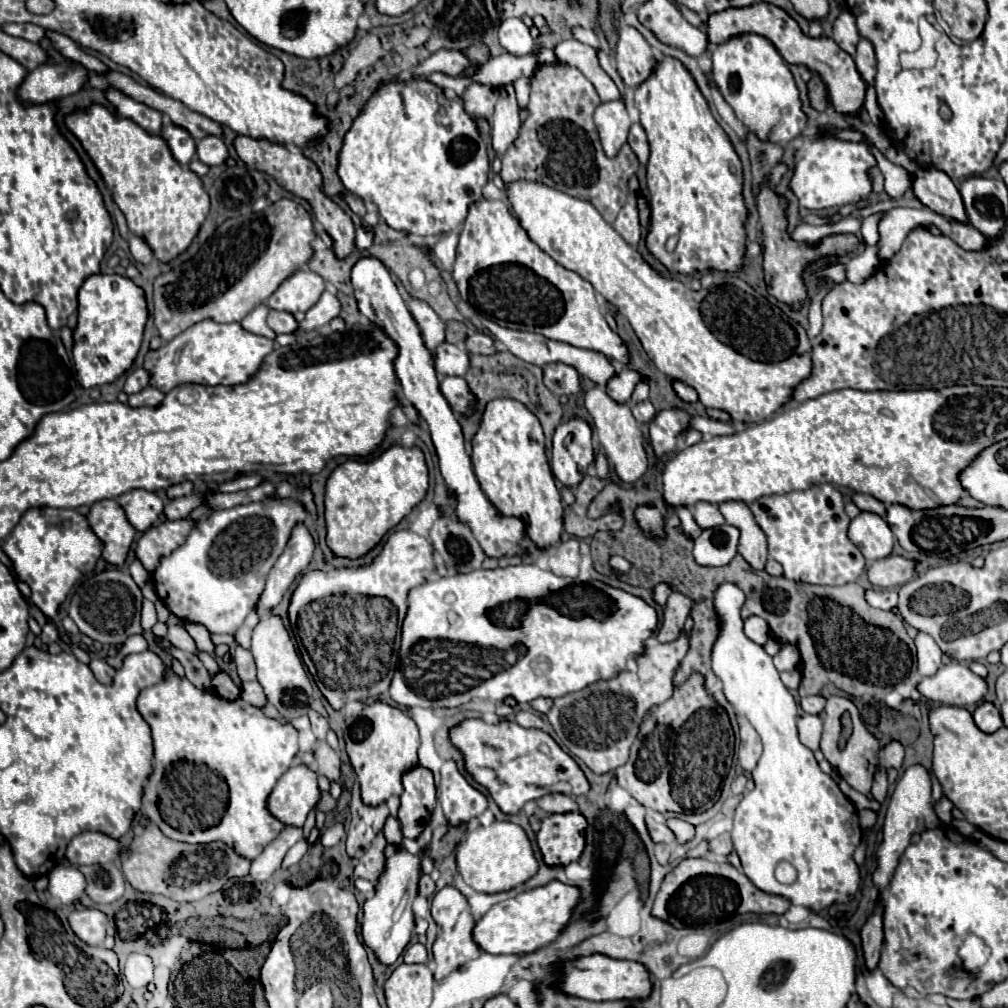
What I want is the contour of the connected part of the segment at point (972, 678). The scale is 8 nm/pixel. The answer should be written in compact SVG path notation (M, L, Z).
M948 663L942 665L936 675L920 679L918 689L928 703L966 707L980 703L988 691L988 685L986 679L972 673L968 665Z

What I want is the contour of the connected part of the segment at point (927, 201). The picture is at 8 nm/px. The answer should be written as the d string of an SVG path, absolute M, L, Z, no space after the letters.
M932 167L918 169L912 175L912 191L928 209L948 219L968 223L962 197L956 185L952 183L952 179L944 171L938 171Z

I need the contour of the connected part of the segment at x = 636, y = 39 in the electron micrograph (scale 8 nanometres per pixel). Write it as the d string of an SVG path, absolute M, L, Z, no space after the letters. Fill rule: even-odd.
M634 27L620 29L620 39L614 57L620 77L632 89L644 83L656 67L656 59L650 45Z

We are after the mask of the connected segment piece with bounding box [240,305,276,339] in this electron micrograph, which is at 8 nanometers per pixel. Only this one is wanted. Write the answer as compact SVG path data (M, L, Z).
M258 305L254 311L250 311L240 323L244 329L248 329L250 333L256 335L264 335L268 339L274 339L276 333L266 325L266 315L268 315L268 307L266 305Z

